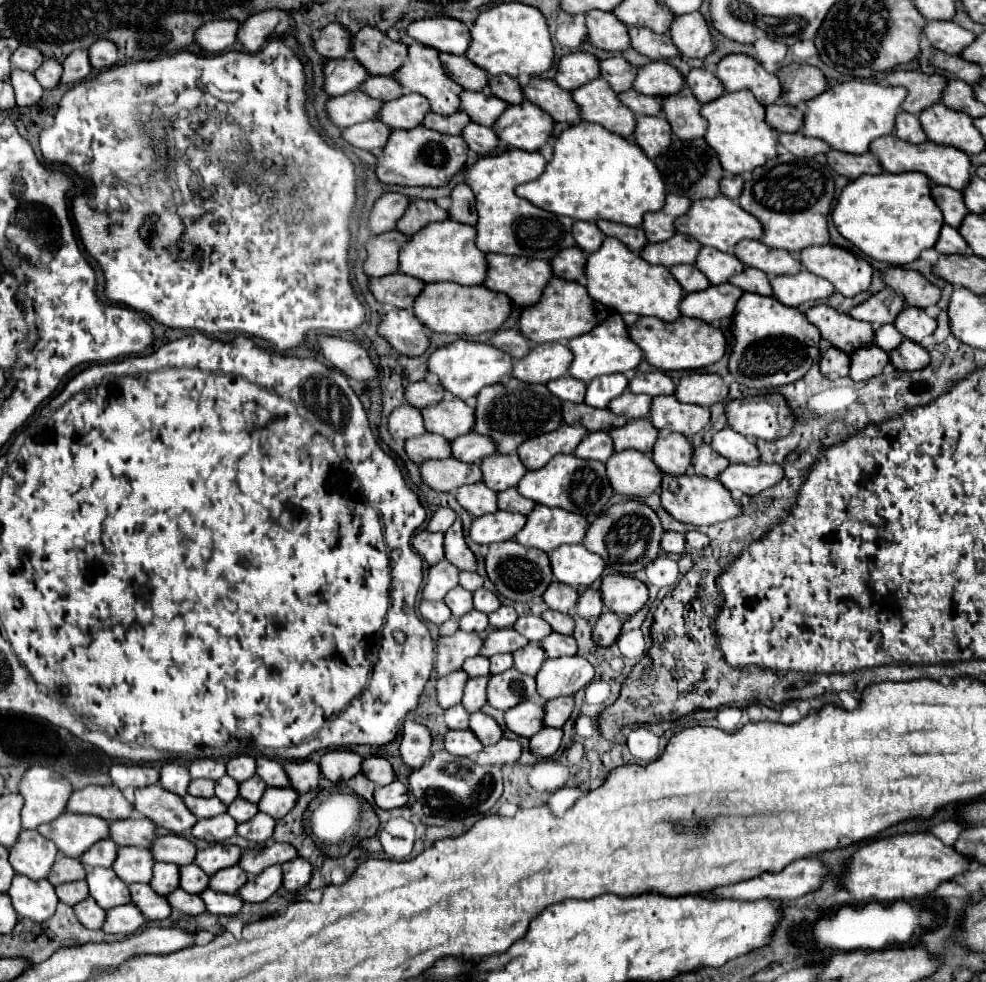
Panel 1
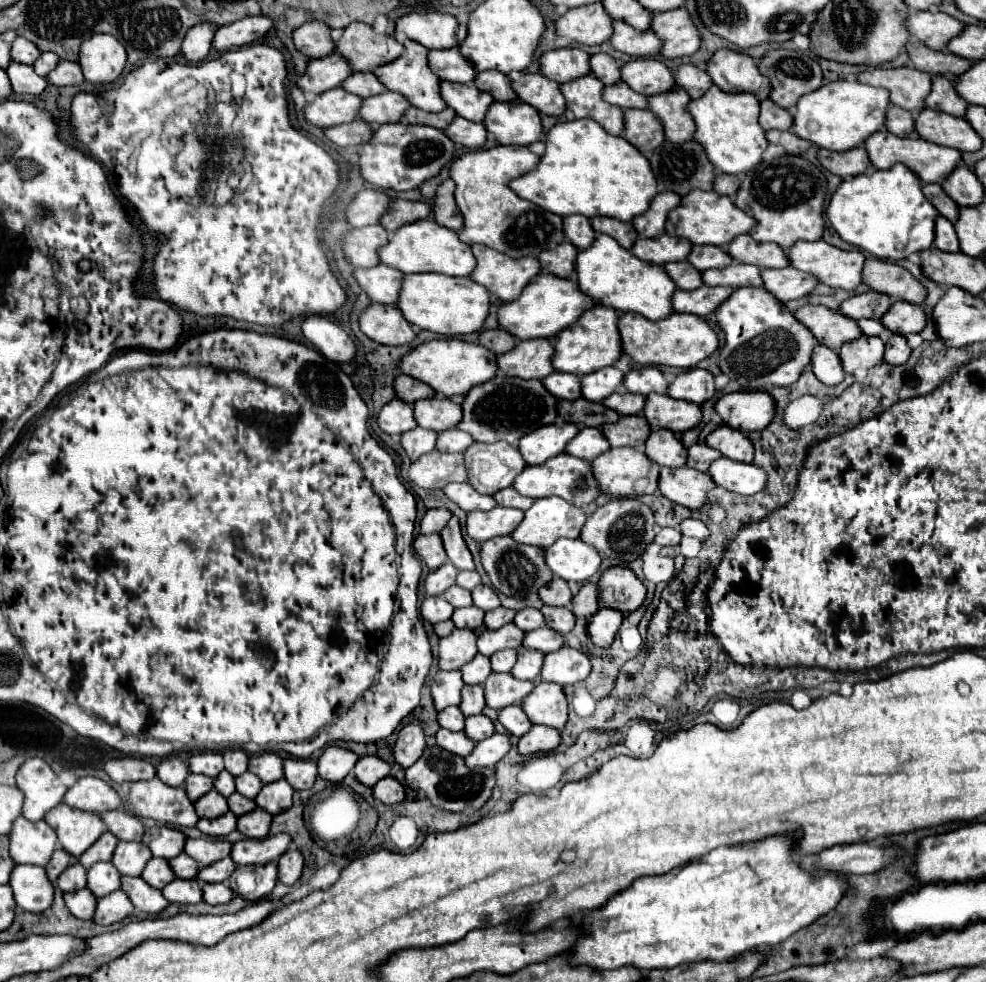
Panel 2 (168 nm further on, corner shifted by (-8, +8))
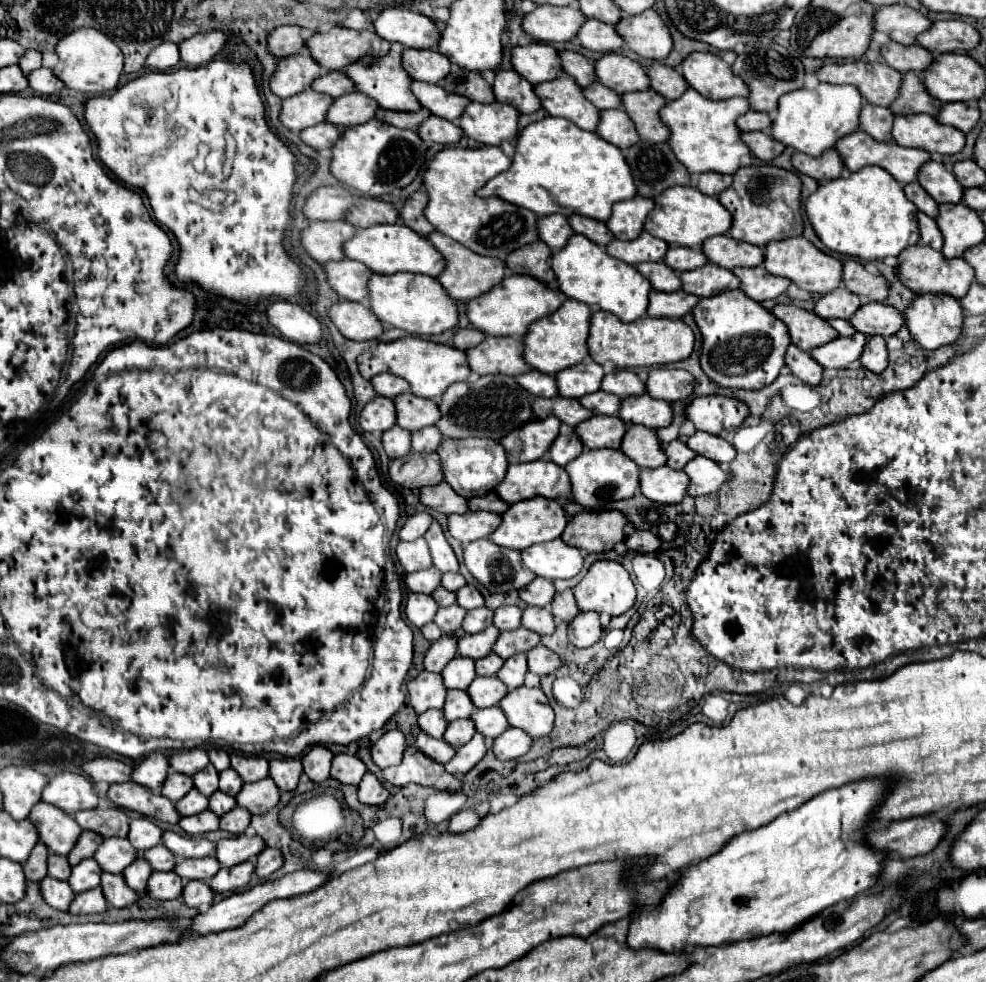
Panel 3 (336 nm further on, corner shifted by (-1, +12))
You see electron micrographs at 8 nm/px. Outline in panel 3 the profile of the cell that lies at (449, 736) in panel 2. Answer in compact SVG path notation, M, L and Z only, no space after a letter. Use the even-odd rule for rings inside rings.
M419 734L417 740L415 740L415 746L417 746L427 758L431 758L431 760L435 760L435 762L439 762L439 764L447 764L447 762L453 758L453 754L455 754L455 750L453 750L451 746L447 746L445 740L429 738L427 734Z

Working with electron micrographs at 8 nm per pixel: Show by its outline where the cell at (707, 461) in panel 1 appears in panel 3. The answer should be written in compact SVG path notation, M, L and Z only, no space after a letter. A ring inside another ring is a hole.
M673 440L665 446L665 454L667 454L667 466L673 470L683 470L683 466L693 460L695 456L691 454L691 450L687 448L687 444L683 444L681 440Z

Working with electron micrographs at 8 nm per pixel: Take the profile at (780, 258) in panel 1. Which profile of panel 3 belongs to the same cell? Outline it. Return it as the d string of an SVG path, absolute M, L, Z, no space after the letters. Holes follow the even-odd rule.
M727 234L707 238L707 242L703 242L703 254L711 264L727 270L733 270L737 266L751 268L761 264L765 258L761 248L747 242L737 242Z

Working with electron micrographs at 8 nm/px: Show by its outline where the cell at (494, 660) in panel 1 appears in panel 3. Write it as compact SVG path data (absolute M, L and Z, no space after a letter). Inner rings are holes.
M487 654L485 658L475 662L477 676L495 676L501 666L503 666L503 660L497 658L497 654Z

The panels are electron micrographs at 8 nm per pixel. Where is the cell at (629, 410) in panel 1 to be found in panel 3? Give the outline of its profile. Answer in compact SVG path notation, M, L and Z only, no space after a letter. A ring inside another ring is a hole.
M603 390L587 394L587 396L579 398L579 402L593 414L607 414L607 416L615 416L621 406L621 398L617 398L615 394L607 394Z

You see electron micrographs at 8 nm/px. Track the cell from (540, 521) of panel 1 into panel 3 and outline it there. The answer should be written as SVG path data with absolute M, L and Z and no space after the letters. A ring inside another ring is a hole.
M529 498L529 500L521 500L509 506L509 510L505 514L501 514L501 524L499 528L491 534L491 540L497 546L503 548L513 548L513 550L525 550L533 544L539 542L551 542L555 538L559 538L563 534L567 526L567 518L565 518L565 510L555 502L555 500L547 500L547 498Z

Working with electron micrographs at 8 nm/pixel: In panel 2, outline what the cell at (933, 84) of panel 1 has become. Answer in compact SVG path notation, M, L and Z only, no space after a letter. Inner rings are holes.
M912 66L884 70L874 68L858 74L858 80L870 86L880 86L890 90L890 102L918 114L924 108L924 100L932 90L932 76L920 72Z

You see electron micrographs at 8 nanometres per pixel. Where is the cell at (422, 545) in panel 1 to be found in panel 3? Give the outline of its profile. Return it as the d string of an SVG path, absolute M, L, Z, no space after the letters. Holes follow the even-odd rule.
M419 538L417 542L399 542L395 552L397 552L397 558L401 562L403 572L407 572L407 574L431 566L429 548L425 546L423 538Z

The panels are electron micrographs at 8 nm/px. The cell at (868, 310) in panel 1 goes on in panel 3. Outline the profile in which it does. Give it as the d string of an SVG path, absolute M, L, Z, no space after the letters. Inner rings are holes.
M839 286L837 290L821 296L815 302L815 314L823 320L827 318L851 318L861 306L861 300L855 294L849 294L849 290L845 290L843 286Z

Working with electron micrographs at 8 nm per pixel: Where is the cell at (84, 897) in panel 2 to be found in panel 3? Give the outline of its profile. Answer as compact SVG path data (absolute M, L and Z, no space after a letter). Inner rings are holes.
M47 876L47 878L43 878L41 882L39 882L39 886L41 886L41 896L43 896L43 900L51 906L51 908L55 908L55 910L67 910L69 908L69 902L73 900L73 890L71 890L71 886L67 884L67 882L61 882L61 880L55 880L55 878L51 878L51 876Z

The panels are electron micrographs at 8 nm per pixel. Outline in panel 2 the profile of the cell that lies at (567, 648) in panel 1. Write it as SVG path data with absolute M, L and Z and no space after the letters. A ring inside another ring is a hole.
M542 626L540 630L528 632L526 638L524 638L524 646L526 648L534 648L534 650L540 650L544 654L560 650L564 644L566 644L564 636L558 634L558 632L554 632L552 628L546 628L546 626Z

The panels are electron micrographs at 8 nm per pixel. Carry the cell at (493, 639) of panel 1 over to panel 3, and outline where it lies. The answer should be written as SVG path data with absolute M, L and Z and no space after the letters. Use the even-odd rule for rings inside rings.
M489 626L481 634L467 634L467 636L459 638L457 656L471 658L471 660L487 656L491 652L491 648L493 648L493 642L497 640L497 634L499 634L497 628Z

